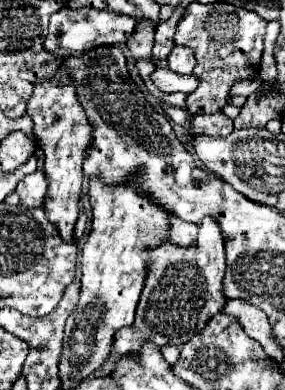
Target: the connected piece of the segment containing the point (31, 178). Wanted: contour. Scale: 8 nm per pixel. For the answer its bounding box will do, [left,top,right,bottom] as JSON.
[16,171,46,207]

